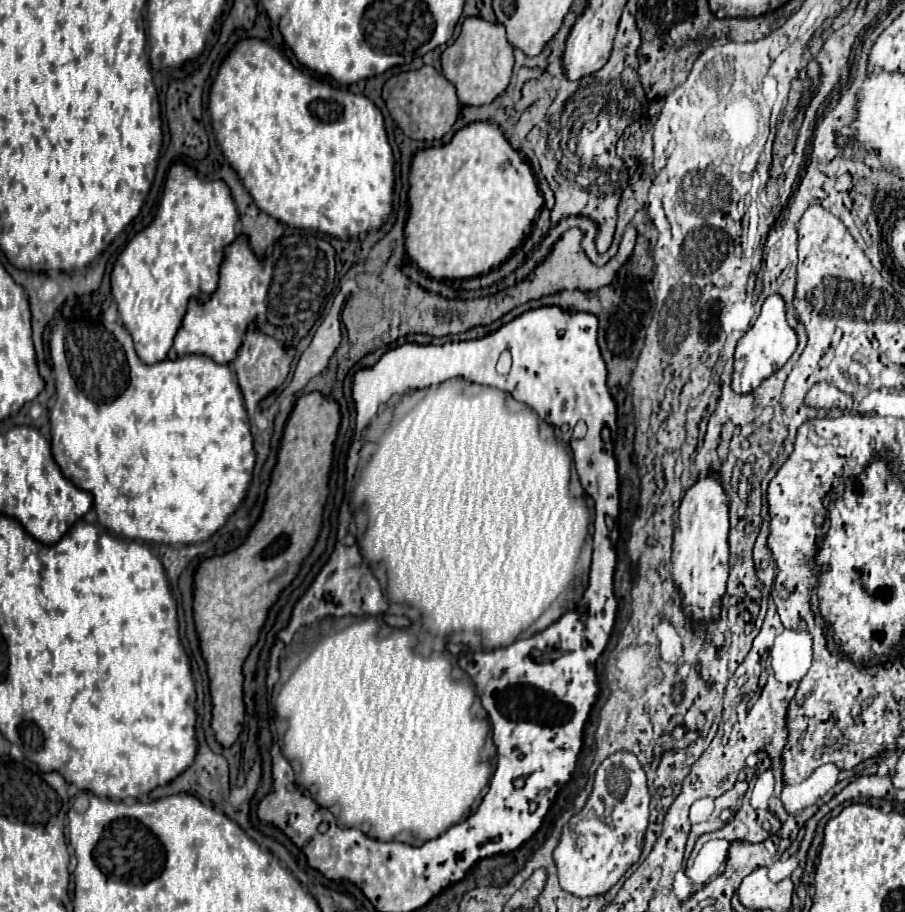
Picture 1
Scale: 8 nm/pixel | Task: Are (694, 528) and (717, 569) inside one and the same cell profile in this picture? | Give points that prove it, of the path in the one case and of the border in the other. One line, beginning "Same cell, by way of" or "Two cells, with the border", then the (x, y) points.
Same cell, by way of (704, 557), (710, 576), (717, 571)

